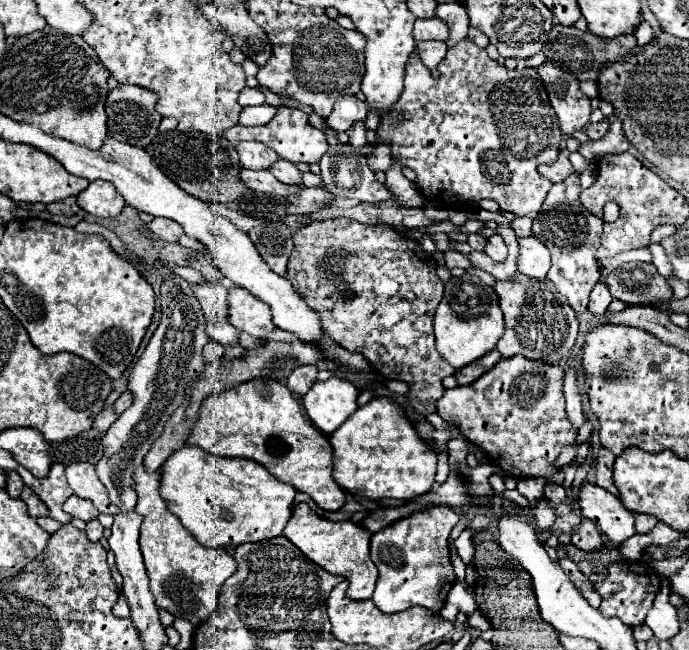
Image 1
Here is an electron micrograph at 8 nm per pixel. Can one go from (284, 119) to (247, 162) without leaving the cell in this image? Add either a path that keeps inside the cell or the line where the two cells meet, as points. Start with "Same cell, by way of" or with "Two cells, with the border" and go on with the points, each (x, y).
Two cells, with the border (235, 144), (238, 144), (240, 141), (259, 141), (261, 144), (267, 145), (270, 149), (273, 149), (273, 152), (276, 152), (279, 158)

